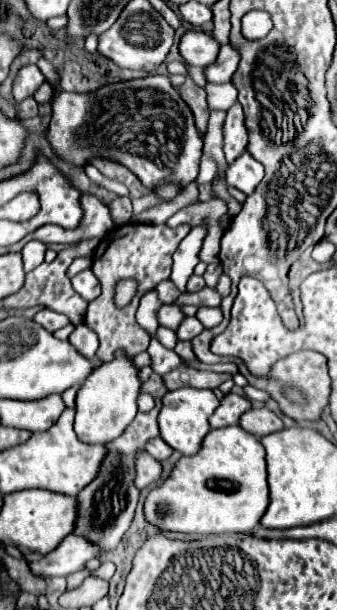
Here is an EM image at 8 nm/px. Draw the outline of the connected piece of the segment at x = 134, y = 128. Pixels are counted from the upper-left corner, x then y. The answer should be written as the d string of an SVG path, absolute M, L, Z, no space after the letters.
M167 76L117 82L91 94L57 94L51 102L49 142L61 158L79 166L97 154L127 164L147 188L169 182L185 188L193 182L199 174L203 146L191 108Z

